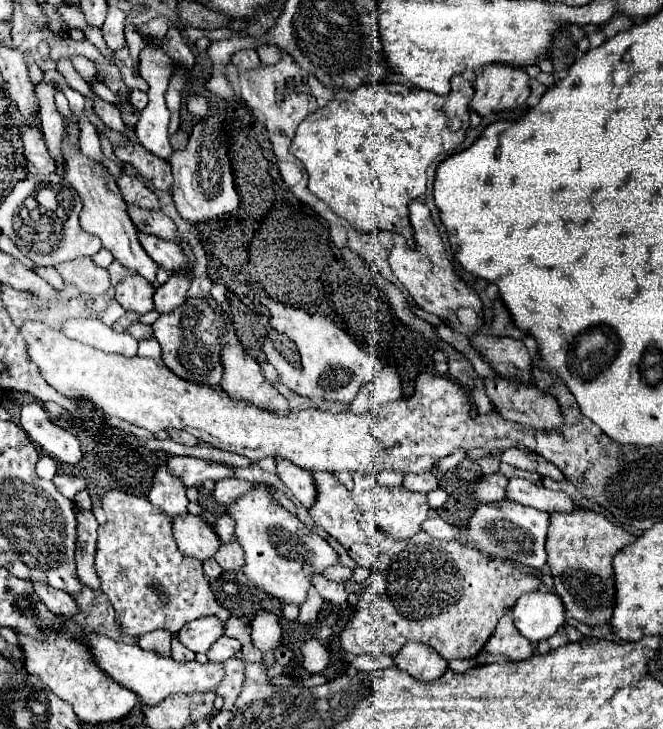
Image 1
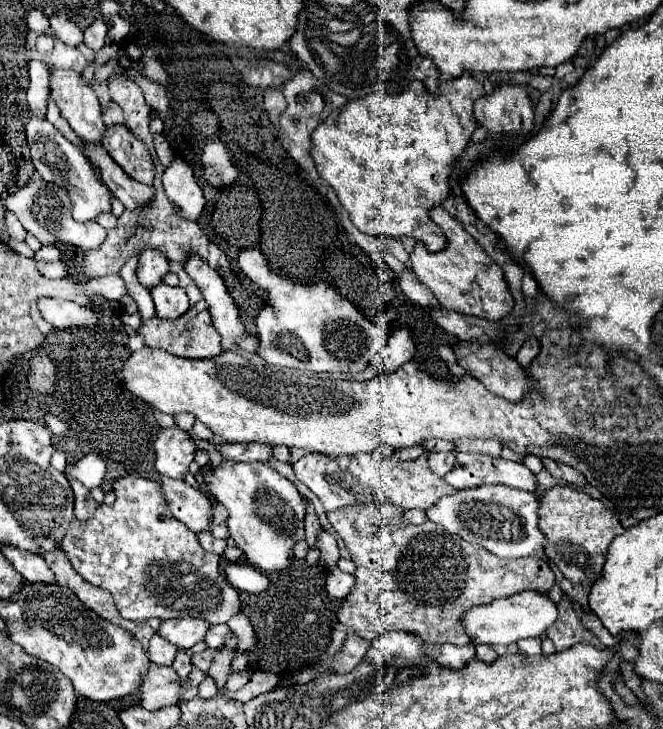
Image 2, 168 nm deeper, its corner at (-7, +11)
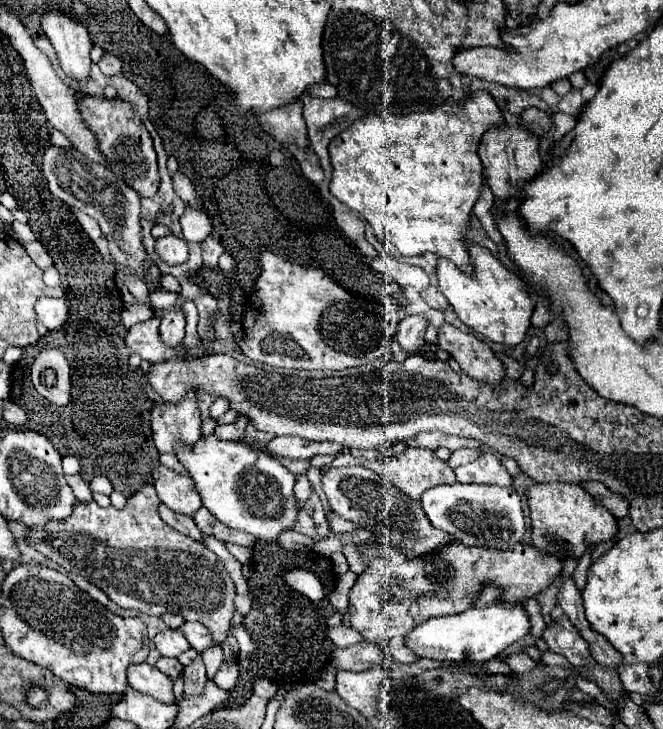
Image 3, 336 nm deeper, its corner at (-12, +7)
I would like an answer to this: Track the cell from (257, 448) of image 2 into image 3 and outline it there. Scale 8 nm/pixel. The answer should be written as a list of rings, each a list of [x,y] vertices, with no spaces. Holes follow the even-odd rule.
[[[274,438],[266,444],[266,452],[270,456],[282,456],[282,458],[302,458],[302,460],[308,460],[312,456],[318,456],[318,454],[338,454],[342,448],[340,444],[312,444],[312,442],[306,442],[306,440],[300,440],[300,438]]]

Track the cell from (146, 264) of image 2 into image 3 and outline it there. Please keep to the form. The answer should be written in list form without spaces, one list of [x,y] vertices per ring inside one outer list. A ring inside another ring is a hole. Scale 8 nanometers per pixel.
[[[172,234],[164,236],[164,238],[158,238],[154,250],[156,250],[158,258],[164,260],[166,264],[170,264],[170,266],[184,264],[188,260],[188,246],[186,246],[186,242],[176,238],[176,236],[172,236]]]

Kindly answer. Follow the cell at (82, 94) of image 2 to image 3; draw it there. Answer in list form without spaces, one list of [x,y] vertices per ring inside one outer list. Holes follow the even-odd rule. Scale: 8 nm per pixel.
[[[52,8],[46,10],[42,18],[42,28],[58,54],[64,74],[72,78],[74,84],[72,90],[76,100],[80,102],[86,96],[80,82],[90,76],[90,64],[92,64],[90,60],[92,40],[88,36],[88,30],[84,28],[82,22],[76,22],[68,14]]]

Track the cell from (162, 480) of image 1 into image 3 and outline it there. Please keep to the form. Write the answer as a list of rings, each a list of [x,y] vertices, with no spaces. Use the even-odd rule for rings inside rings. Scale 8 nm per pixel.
[[[196,394],[188,396],[184,404],[156,404],[152,410],[154,444],[158,452],[176,454],[178,444],[194,446],[200,438],[200,410]]]

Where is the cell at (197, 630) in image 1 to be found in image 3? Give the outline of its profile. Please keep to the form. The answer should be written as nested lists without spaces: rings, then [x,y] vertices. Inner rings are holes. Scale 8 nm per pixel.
[[[166,628],[154,636],[154,644],[162,656],[180,656],[190,648],[184,632],[180,628]]]

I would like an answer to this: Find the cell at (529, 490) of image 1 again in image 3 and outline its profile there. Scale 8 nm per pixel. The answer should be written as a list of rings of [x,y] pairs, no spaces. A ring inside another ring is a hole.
[[[482,452],[474,462],[454,470],[456,482],[460,484],[498,484],[512,486],[514,478],[508,474],[500,458],[490,452]]]

